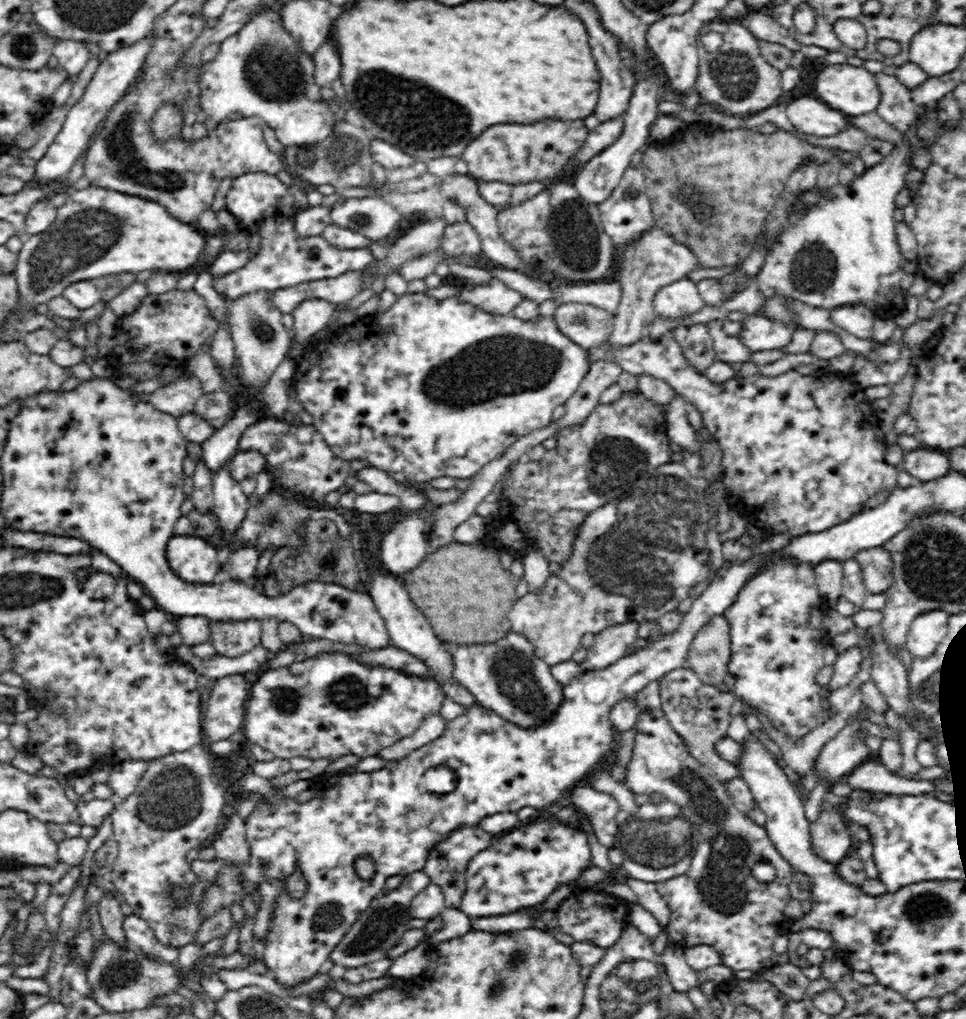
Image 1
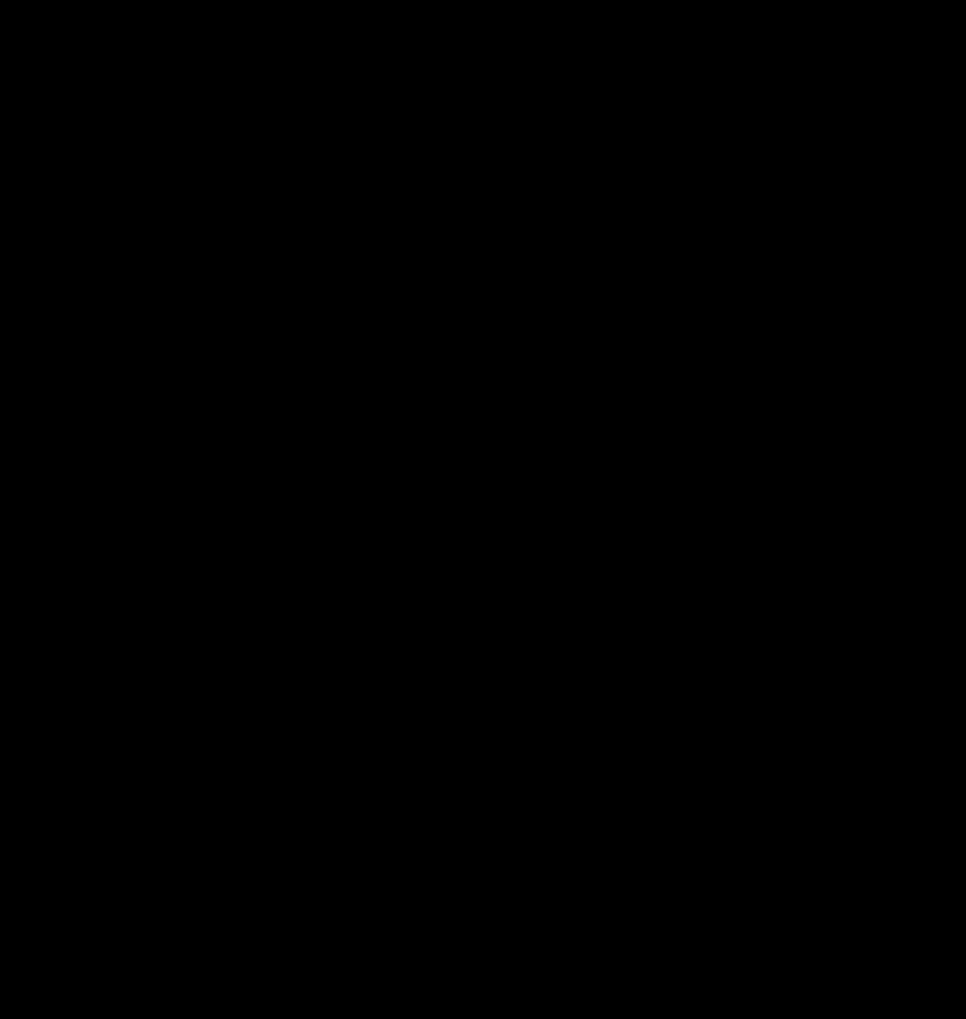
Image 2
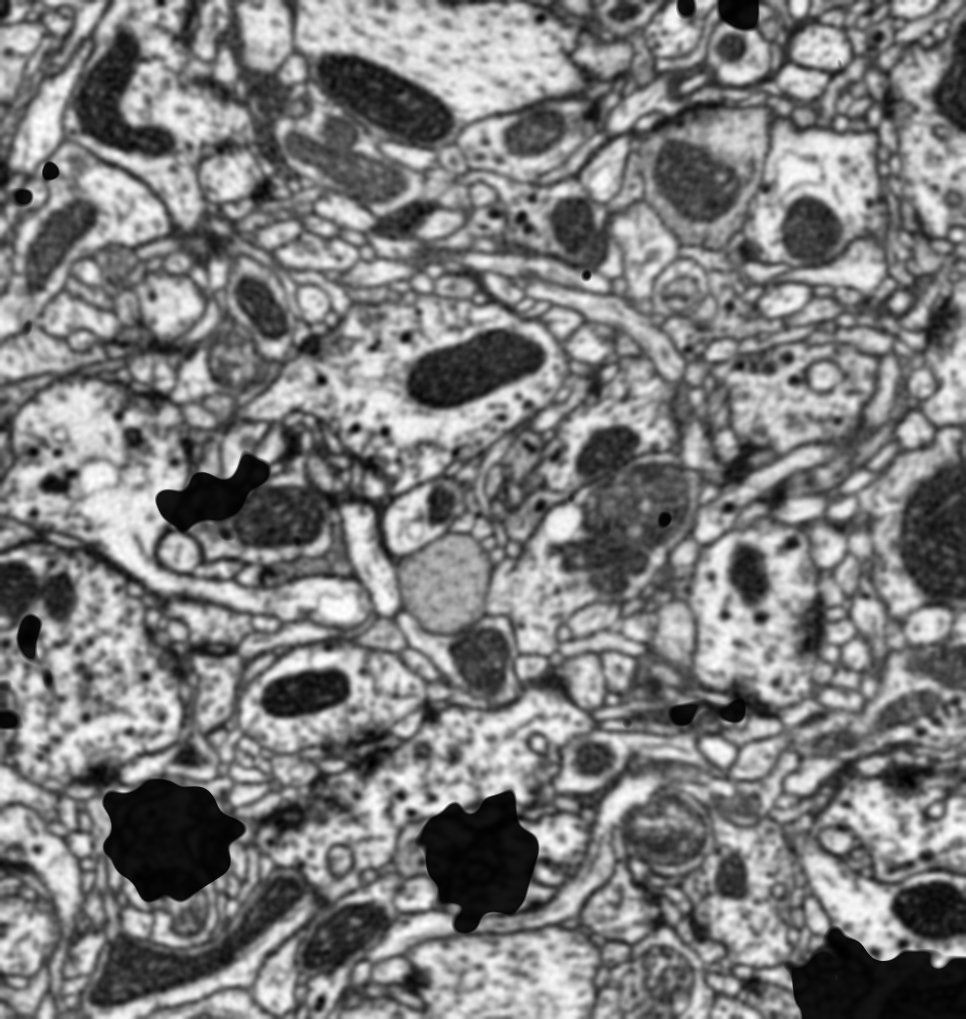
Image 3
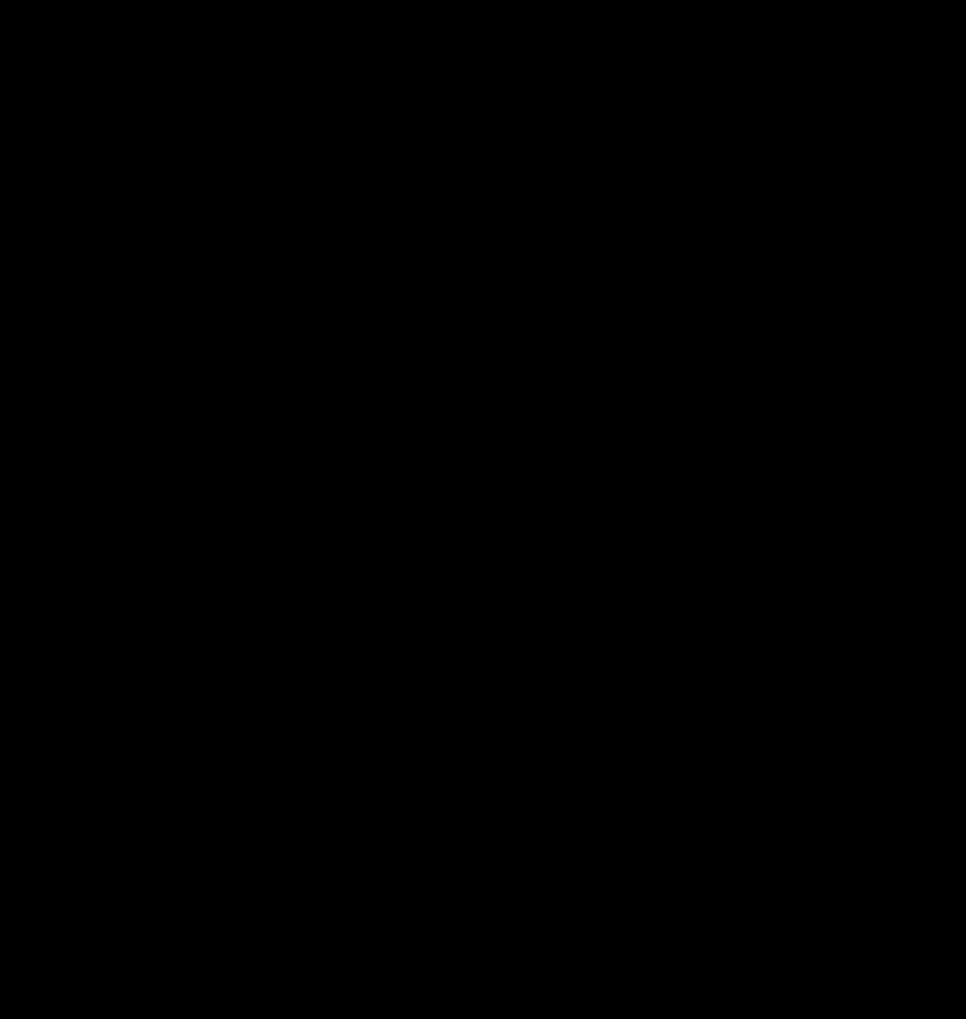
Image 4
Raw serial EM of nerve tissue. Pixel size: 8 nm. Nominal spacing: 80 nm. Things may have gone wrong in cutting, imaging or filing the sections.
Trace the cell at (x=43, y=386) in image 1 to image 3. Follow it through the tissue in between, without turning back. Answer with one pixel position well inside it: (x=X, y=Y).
(x=35, y=352)

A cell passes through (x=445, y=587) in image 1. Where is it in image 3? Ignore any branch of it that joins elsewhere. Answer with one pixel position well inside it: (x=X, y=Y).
(x=428, y=581)

